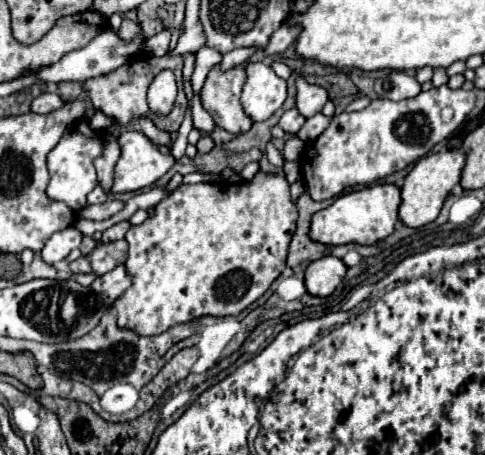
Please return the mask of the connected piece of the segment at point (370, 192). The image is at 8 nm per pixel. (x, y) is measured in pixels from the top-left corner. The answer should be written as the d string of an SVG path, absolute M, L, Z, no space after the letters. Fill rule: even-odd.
M372 184L356 192L342 194L330 204L328 208L316 212L310 220L310 230L308 236L314 242L328 244L328 246L340 246L340 244L376 244L390 236L394 232L394 224L398 222L398 206L400 206L400 190L394 184Z

